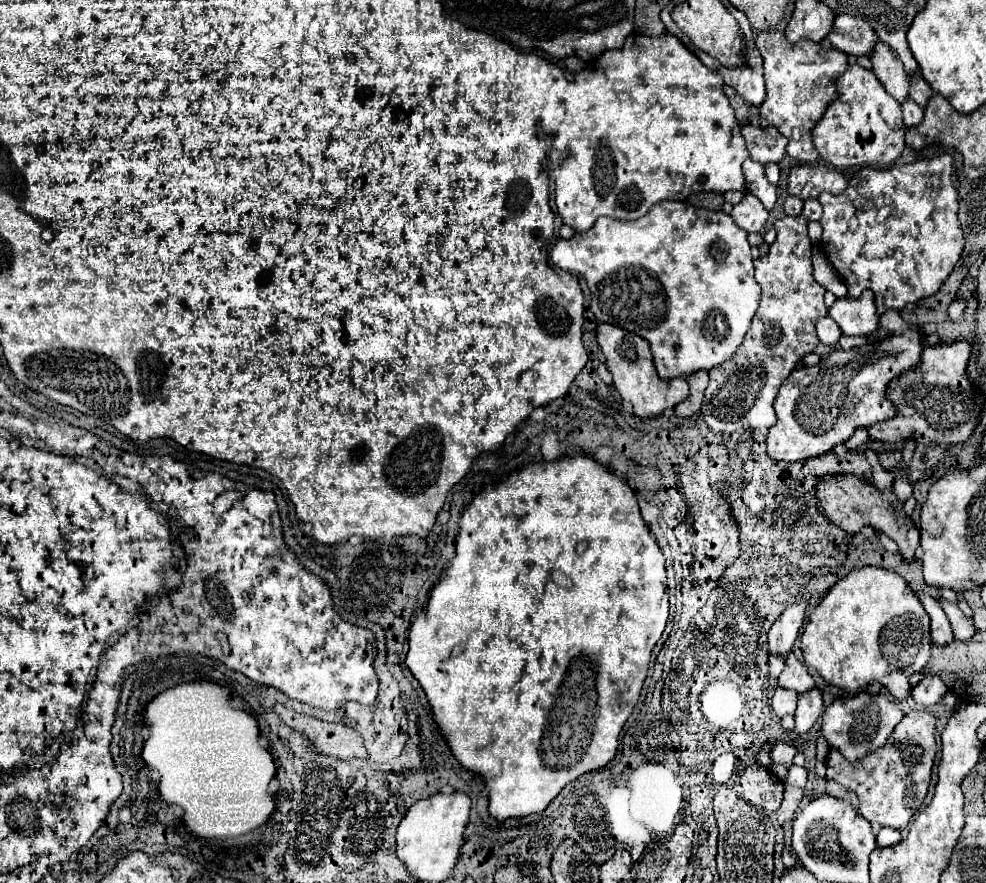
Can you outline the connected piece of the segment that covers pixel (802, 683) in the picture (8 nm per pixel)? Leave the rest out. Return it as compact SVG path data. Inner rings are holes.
M792 653L786 657L786 667L784 667L778 683L782 689L794 689L800 695L814 687L814 679L808 673L806 665L802 661L798 661Z

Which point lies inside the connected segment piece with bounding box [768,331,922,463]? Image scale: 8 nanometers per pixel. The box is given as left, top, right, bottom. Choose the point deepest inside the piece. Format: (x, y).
(817, 407)

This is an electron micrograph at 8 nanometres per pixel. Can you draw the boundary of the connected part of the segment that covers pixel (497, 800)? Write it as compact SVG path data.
M590 455L528 463L514 471L506 481L494 487L484 487L464 509L460 533L456 537L456 555L446 569L446 577L432 589L426 603L426 615L416 617L410 627L406 665L426 691L438 727L454 757L464 765L464 769L484 777L490 791L488 809L494 819L502 821L508 817L524 817L544 811L566 783L574 781L586 771L604 767L614 757L618 735L638 703L640 689L648 675L652 649L668 619L664 563L664 555L642 519L636 491Z

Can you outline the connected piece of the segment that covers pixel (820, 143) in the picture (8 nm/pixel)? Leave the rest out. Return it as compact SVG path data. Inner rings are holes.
M854 63L834 81L834 87L838 99L826 107L822 119L812 129L812 141L820 157L838 169L856 165L876 167L896 161L904 151L906 125L900 105L890 97L878 77L870 69Z

